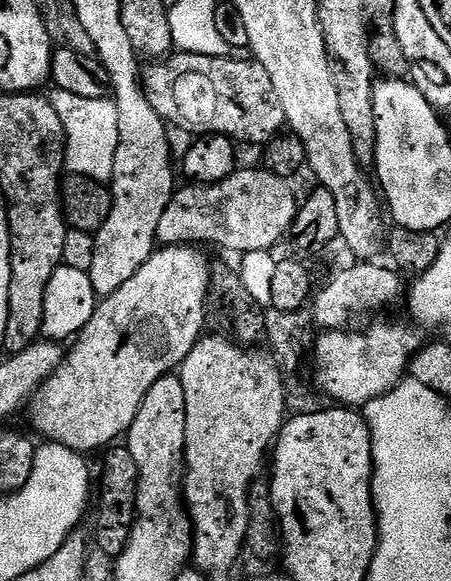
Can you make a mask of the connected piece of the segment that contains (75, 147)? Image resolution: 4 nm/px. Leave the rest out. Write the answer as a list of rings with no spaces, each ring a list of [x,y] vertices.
[[[58,90],[52,93],[49,99],[53,110],[57,110],[57,118],[61,118],[61,126],[67,139],[66,167],[76,176],[89,176],[100,182],[110,181],[115,151],[119,145],[119,119],[114,99],[77,98],[77,94]]]

